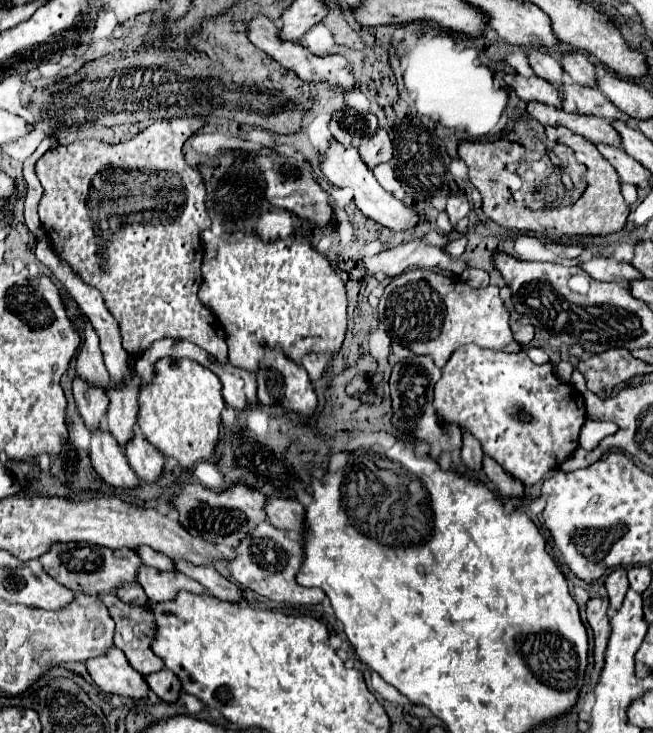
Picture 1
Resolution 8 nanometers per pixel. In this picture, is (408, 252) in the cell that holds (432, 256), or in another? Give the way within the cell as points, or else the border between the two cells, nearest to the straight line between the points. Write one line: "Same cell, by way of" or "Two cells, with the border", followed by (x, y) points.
Same cell, by way of (417, 244)

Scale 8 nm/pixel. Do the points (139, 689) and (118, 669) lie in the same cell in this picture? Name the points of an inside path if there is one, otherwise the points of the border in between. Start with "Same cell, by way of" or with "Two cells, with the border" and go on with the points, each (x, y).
Same cell, by way of (135, 683)

